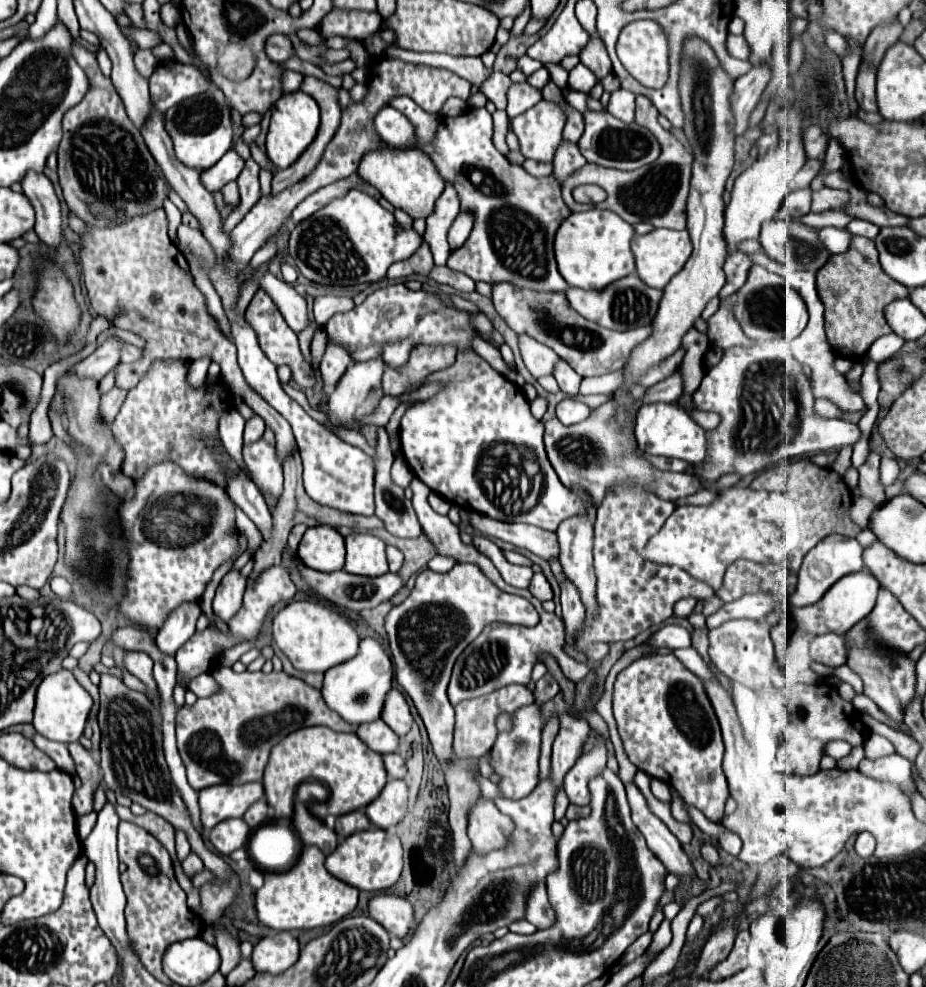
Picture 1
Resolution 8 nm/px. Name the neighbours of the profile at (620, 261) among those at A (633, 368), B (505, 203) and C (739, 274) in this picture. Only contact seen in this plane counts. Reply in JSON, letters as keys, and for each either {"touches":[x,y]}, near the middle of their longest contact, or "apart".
{"A":"apart","B":{"touches":[554,252]},"C":"apart"}

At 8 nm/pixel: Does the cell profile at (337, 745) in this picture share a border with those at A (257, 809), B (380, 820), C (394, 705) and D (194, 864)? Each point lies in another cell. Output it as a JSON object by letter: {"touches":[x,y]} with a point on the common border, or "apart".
{"A":{"touches":[267,804]},"B":{"touches":[377,795]},"C":"apart","D":"apart"}

